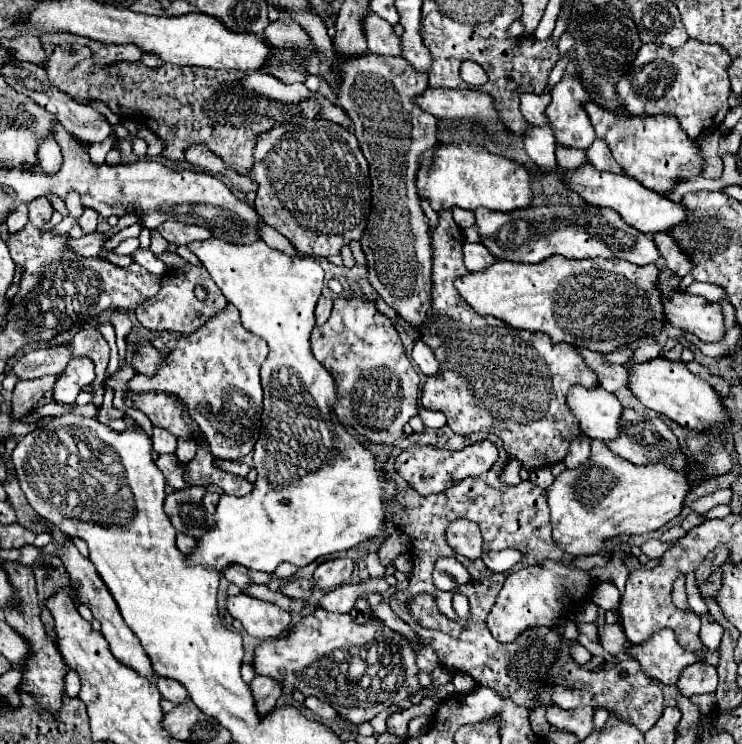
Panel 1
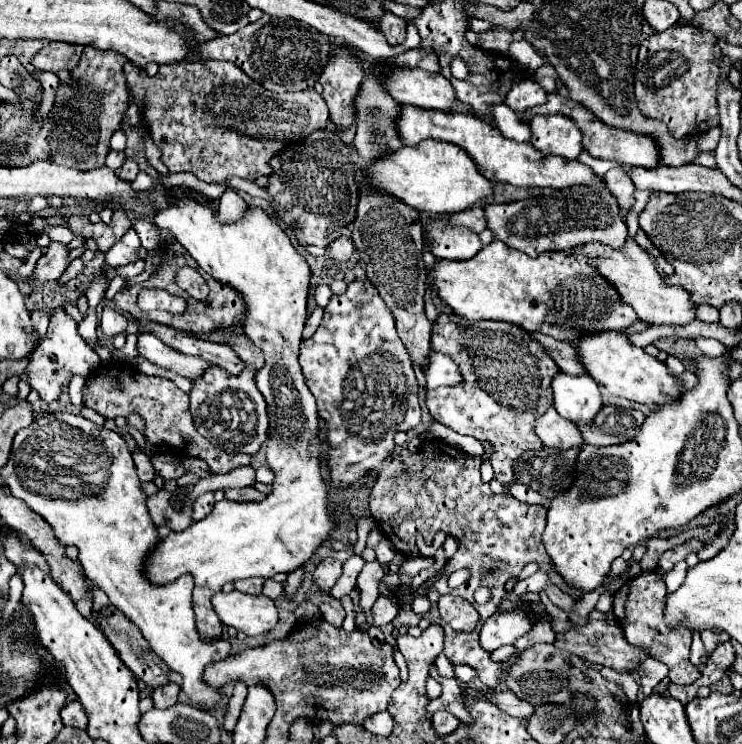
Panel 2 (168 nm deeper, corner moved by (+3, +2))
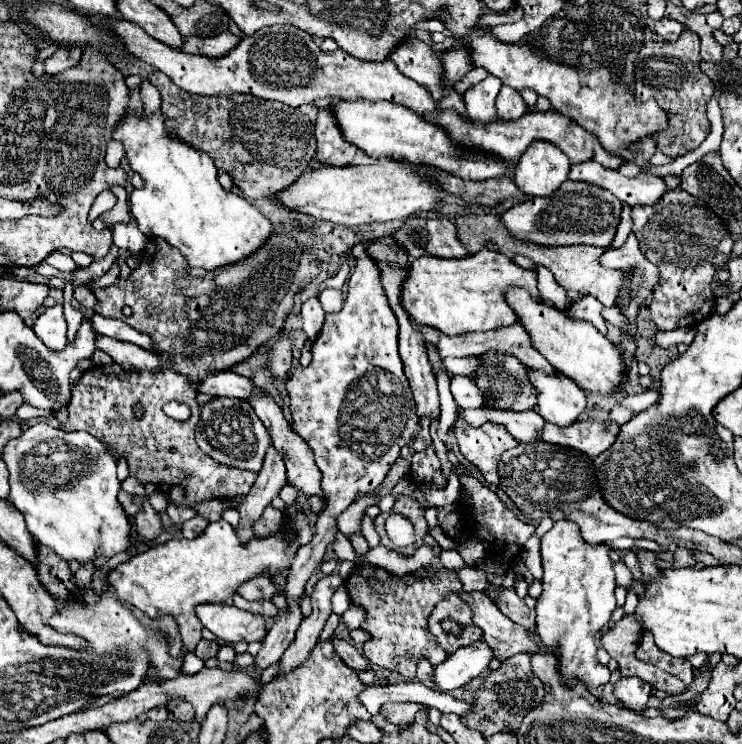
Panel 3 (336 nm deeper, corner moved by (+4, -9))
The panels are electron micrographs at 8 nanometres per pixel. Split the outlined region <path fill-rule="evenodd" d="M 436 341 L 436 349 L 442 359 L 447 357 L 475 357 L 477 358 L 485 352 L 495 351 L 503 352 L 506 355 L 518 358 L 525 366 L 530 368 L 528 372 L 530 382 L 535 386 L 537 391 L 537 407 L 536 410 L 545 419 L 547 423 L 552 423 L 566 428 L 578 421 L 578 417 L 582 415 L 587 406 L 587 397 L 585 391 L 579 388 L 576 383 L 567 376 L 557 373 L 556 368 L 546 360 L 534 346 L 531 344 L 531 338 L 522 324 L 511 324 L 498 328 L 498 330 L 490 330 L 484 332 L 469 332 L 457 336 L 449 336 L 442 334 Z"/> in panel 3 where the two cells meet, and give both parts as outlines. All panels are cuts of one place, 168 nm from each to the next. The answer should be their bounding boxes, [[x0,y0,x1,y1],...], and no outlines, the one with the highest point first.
[[436,324,557,376],[528,370,587,428]]

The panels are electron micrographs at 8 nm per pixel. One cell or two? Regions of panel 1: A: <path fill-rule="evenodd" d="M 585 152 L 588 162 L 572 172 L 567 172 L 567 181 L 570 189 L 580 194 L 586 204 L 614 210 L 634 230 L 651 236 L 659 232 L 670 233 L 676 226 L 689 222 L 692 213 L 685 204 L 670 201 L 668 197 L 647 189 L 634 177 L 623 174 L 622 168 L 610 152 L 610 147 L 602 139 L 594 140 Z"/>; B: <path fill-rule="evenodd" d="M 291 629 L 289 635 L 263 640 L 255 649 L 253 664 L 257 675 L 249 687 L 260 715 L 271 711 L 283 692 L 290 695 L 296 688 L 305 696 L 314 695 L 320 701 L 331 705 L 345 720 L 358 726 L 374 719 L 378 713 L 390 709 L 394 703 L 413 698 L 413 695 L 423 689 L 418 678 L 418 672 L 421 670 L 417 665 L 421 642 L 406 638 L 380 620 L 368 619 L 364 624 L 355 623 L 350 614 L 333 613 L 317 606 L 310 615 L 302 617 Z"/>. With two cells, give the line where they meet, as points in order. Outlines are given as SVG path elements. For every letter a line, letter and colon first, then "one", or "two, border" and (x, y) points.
A: two, border (588, 162), (599, 170), (622, 173)
B: two, border (257, 675), (272, 676), (280, 684), (283, 691)

